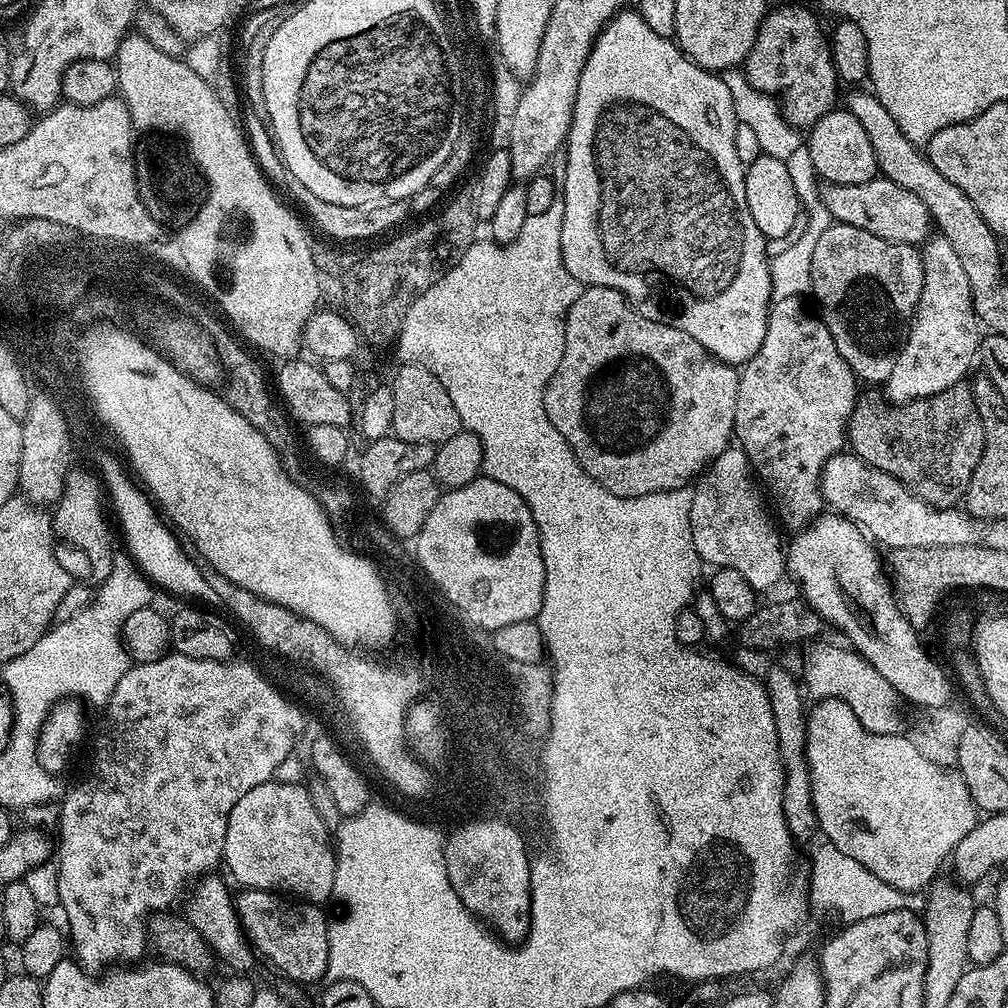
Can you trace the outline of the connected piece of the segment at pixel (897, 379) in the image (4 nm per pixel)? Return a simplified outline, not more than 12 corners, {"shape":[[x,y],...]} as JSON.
{"shape":[[923,245],[912,329],[882,385],[892,404],[953,388],[982,325],[954,246]]}

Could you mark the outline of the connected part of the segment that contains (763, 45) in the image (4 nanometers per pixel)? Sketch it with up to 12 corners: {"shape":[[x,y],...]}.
{"shape":[[800,4],[769,11],[744,60],[754,90],[810,130],[837,107],[829,33]]}

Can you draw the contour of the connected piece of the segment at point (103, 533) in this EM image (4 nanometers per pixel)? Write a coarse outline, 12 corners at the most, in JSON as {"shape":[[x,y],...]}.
{"shape":[[73,467],[51,513],[103,582],[112,572],[105,488]]}

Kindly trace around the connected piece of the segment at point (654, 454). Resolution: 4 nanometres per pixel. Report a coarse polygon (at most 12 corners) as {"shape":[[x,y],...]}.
{"shape":[[585,287],[546,386],[610,494],[691,485],[740,377],[618,290]]}

